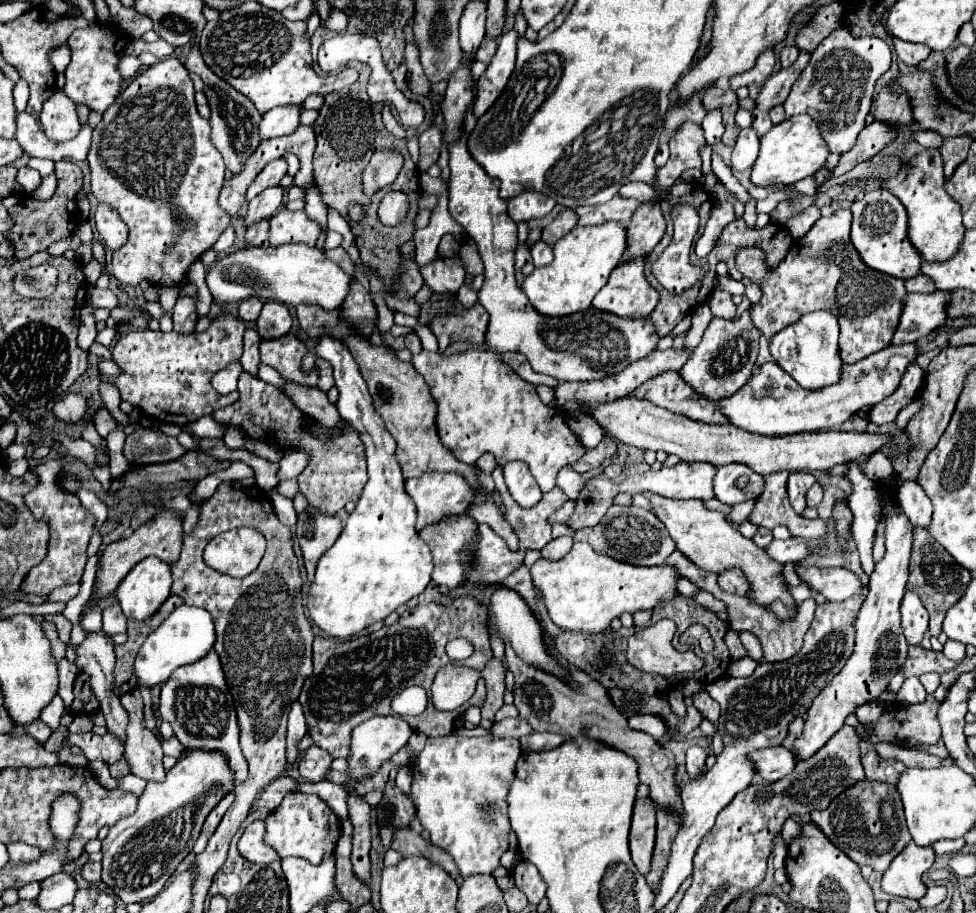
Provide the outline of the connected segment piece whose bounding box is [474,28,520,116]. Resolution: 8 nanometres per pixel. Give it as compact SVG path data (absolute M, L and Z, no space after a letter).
M514 28L500 36L498 52L492 58L492 64L488 66L488 70L478 80L478 96L474 100L476 116L482 116L496 102L496 98L504 90L504 84L510 80L510 74L514 72L514 62L516 62L518 40L520 36Z

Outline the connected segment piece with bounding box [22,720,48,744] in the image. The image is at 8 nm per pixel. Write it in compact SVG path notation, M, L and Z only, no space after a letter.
M34 720L34 724L28 724L28 726L22 726L30 736L34 736L40 744L44 744L44 740L48 738L46 734L46 726L40 722L40 720Z

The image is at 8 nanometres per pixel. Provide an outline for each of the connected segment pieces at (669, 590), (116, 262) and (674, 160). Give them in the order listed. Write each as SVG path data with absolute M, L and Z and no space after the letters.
M574 542L572 550L556 562L538 560L530 568L534 586L542 590L546 608L556 626L564 630L596 634L610 626L614 618L620 618L624 612L634 614L640 610L654 610L660 604L672 602L678 594L676 568L668 564L662 566L632 566L618 562L610 556L602 556L590 548L588 542Z
M170 56L138 74L94 128L92 148L88 152L92 194L98 202L112 206L130 230L128 242L116 250L112 258L112 274L122 284L138 286L140 280L150 280L162 286L182 286L190 264L210 250L218 236L230 226L232 218L218 204L226 172L224 160L210 142L210 124L198 114L194 94L188 68L184 68L176 56Z
M684 122L682 128L672 136L670 140L670 158L668 162L658 170L658 184L660 186L672 186L680 174L688 168L700 168L700 150L706 146L706 140L702 136L702 128Z

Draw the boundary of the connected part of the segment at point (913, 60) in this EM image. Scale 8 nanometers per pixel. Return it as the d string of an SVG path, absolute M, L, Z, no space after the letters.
M892 38L892 40L894 40L894 48L896 48L898 58L908 66L916 66L918 62L922 62L930 54L930 50L924 48L922 44L912 44L912 42L904 42L904 40L896 40L896 38Z

